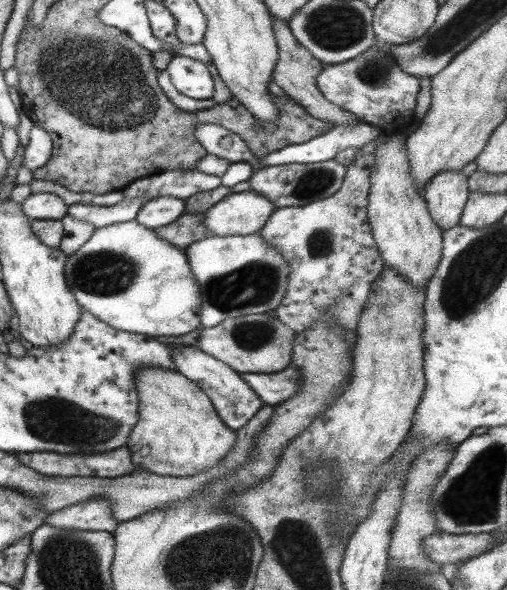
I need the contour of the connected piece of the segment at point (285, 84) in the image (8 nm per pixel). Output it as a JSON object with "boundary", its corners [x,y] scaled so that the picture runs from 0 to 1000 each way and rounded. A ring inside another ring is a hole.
{"boundary":[[[535,27],[535,46],[548,92],[544,108],[536,115],[533,137],[552,147],[574,173],[594,180],[611,198],[623,200],[631,207],[647,207],[657,215],[706,210],[708,203],[696,200],[694,193],[647,175],[627,154],[627,147],[623,147],[623,129],[631,125],[637,108],[629,102],[619,100],[598,78],[592,78],[584,71],[574,51],[560,36]]]}

